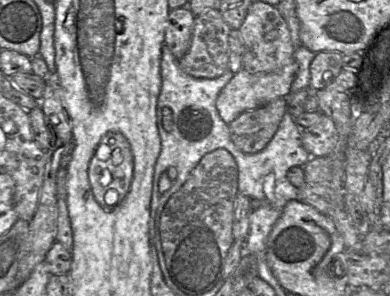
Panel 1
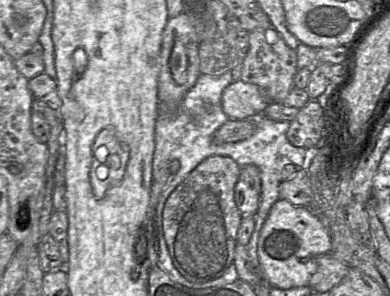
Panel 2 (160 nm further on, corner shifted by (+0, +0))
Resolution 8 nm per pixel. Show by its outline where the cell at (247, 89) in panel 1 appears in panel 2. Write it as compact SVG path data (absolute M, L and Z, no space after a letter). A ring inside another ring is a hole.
M241 79L229 84L221 97L222 110L230 119L245 119L263 114L269 103L257 85Z

